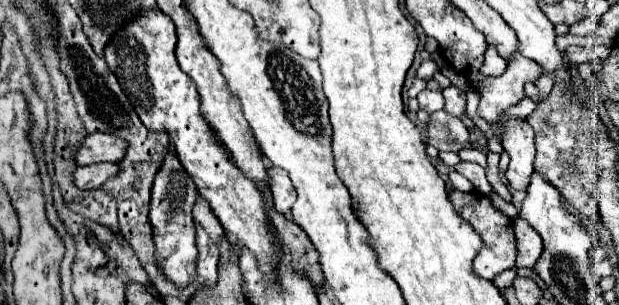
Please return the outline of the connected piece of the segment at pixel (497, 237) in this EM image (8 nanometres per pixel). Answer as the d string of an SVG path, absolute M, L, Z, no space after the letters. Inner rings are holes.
M450 192L448 194L452 206L456 208L458 216L462 220L466 220L482 238L482 248L480 252L476 254L476 260L474 260L474 270L482 276L482 278L488 278L488 280L494 280L496 274L508 270L508 268L514 268L514 262L516 262L516 236L514 236L514 228L512 228L512 220L506 218L500 210L494 208L492 200L480 192L470 192L470 194L464 194L464 192Z

